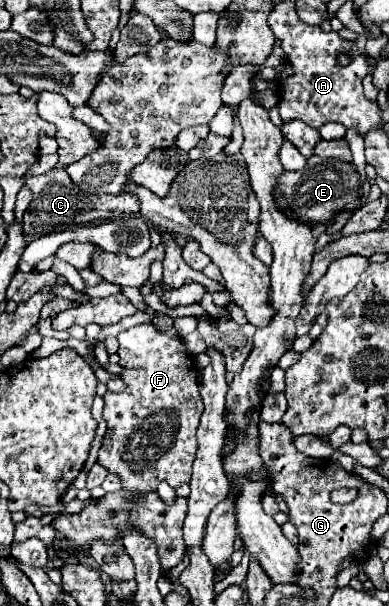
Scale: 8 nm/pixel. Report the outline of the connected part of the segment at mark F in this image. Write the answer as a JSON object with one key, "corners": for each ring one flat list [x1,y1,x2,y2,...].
{"corners":[[152,322,136,324,118,334,118,354,124,366,122,380,126,382,126,392,104,394,104,420,108,422,108,432,104,444,98,452,98,462,106,466,112,474,122,478,122,488,128,492,152,492,158,482,168,482,174,488,190,482,190,468,196,456,196,428,202,416,202,398,198,392,198,368,194,358,188,356,182,338,172,338,154,328]]}

